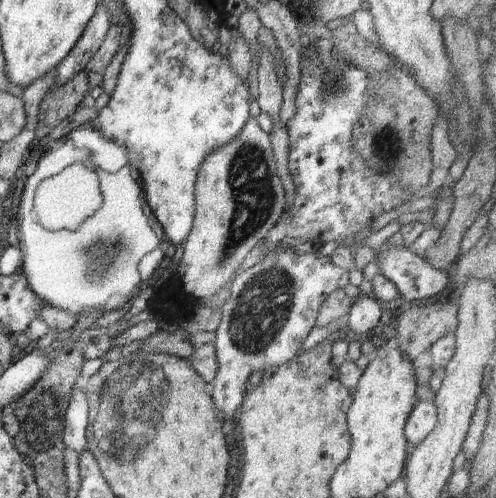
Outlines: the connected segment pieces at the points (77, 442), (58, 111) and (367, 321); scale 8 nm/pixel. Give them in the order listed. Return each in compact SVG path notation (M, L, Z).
M82 383L71 388L71 397L65 412L65 429L63 441L66 447L70 447L78 454L87 448L89 421L89 402L82 389Z
M85 71L77 72L65 83L54 84L39 104L35 136L44 138L48 134L48 128L58 126L58 122L72 116L89 91Z
M360 294L352 300L352 306L347 312L348 329L354 330L356 334L371 334L378 326L385 306L370 295Z

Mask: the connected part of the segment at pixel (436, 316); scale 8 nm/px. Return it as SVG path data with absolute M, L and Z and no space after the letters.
M457 304L412 305L399 316L395 345L413 362L439 338L454 335L459 323Z

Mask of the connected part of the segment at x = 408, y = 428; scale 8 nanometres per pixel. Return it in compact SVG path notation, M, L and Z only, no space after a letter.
M417 401L405 424L405 437L411 449L419 445L436 426L437 406L434 402Z

